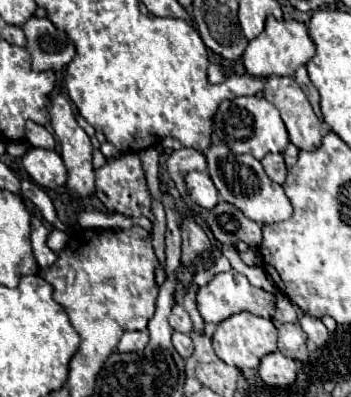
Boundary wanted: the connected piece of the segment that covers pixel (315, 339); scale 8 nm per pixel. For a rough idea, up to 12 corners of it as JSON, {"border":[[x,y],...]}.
{"border":[[305,315],[299,323],[307,333],[309,351],[327,343],[321,319]]}

